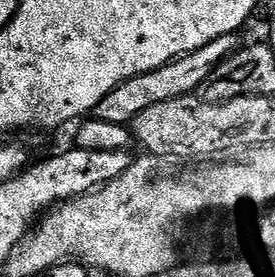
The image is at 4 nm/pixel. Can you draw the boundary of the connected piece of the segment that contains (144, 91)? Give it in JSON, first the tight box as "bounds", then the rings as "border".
{"bounds":[91,34,243,126],"border":[[[237,34],[220,36],[207,42],[207,46],[203,46],[199,50],[189,52],[185,56],[179,56],[176,60],[167,62],[147,74],[139,74],[119,86],[115,86],[115,90],[111,90],[111,94],[107,94],[107,98],[103,98],[103,102],[99,102],[99,106],[95,106],[95,110],[91,113],[92,119],[129,126],[132,125],[136,116],[143,114],[143,110],[147,110],[147,106],[155,106],[159,102],[171,102],[171,98],[194,95],[197,88],[203,86],[203,82],[207,82],[211,73],[228,56],[242,47],[243,40],[240,40],[241,38]]]}

